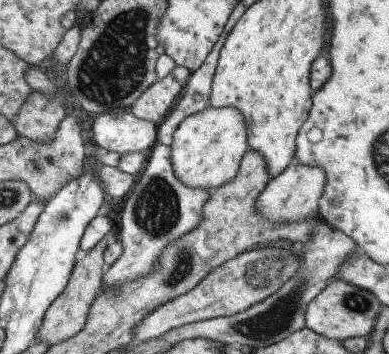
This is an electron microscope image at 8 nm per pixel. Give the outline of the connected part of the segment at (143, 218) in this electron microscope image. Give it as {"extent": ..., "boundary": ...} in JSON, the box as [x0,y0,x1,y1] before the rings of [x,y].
{"extent":[101,140,208,289],"boundary":[[[156,140],[123,202],[117,238],[122,244],[122,251],[117,260],[104,269],[101,289],[116,287],[148,275],[157,266],[156,258],[164,251],[166,244],[183,238],[196,227],[208,192],[185,186],[172,172],[168,146]]]}

